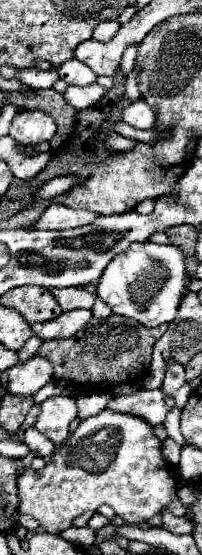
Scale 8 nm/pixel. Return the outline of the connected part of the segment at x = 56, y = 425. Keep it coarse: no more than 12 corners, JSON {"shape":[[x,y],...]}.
{"shape":[[59,395],[41,403],[37,423],[59,447],[77,417],[75,397]]}

